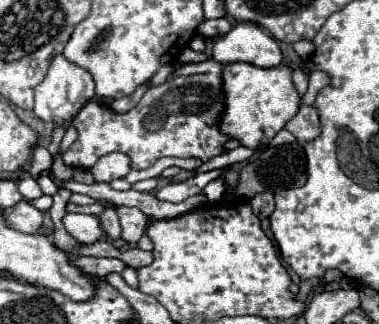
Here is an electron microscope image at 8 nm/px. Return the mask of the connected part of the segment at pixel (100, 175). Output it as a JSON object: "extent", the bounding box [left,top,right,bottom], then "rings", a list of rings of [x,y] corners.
{"extent":[91,153,131,183],"rings":[[[109,153],[101,157],[91,169],[95,181],[105,181],[105,183],[125,177],[129,171],[131,171],[131,159],[125,153]]]}

